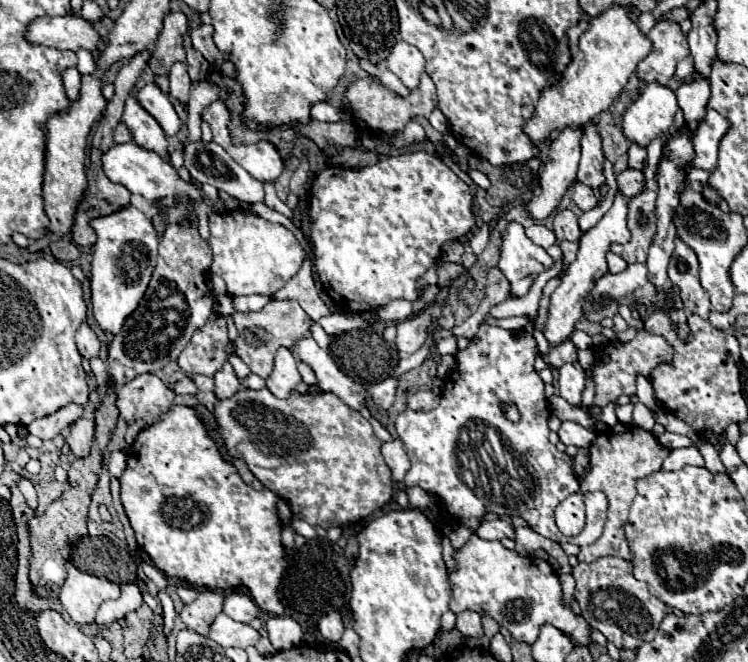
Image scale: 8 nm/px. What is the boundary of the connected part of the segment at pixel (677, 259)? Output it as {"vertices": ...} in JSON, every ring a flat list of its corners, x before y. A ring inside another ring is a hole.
{"vertices":[[676,239,676,249,672,253,672,259,670,259,668,277,678,287,686,309,690,313,700,315,702,319,708,319,710,301,698,279,698,259,694,257,694,251,682,245,682,241,678,239]]}

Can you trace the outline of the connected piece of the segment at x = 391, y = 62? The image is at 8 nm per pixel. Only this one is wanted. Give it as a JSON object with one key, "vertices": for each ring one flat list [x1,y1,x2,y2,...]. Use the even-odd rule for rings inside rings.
{"vertices":[[400,39,390,49,390,55,386,59,386,67,394,75,398,75,408,89,414,89,420,81,422,71,424,71,424,57,414,45]]}

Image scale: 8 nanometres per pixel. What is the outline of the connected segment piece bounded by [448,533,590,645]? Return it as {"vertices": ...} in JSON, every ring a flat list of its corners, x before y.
{"vertices":[[472,533,470,541,454,551,456,569,448,571,448,583,452,587,450,611,476,611,488,613,500,627,508,629,520,643,532,645,538,637,538,629,544,623,570,633,574,643,590,643,590,625,576,617,568,607,562,605,562,589,558,575,548,561,536,557,524,557,514,549,506,549,500,541,484,541]]}

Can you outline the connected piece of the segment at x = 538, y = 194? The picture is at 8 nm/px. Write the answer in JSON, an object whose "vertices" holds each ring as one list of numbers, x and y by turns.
{"vertices":[[564,129,554,137,554,141,550,145,548,163,544,165,542,175,540,175,540,187,524,203,524,209,530,215,530,219,546,219,548,215,552,215,556,211,556,207,560,205,562,197,566,195,568,187,576,181,576,169,578,169,578,161,580,161,580,135,582,135,580,129]]}

